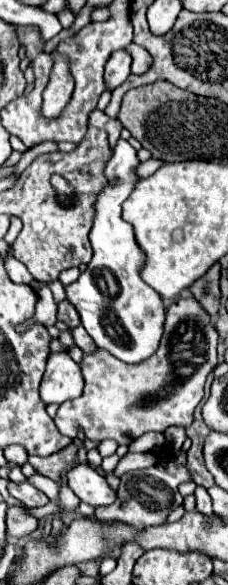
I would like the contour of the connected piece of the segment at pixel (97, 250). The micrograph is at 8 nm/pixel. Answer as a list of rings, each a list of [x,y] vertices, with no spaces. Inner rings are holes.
[[[119,140],[103,170],[107,184],[95,200],[93,228],[89,234],[93,258],[77,282],[65,286],[67,300],[79,312],[81,324],[93,342],[127,364],[139,364],[157,350],[165,318],[165,306],[159,294],[139,276],[139,266],[143,266],[143,252],[135,242],[133,226],[121,218],[121,204],[139,182],[139,164],[141,162],[135,148],[127,140]]]

